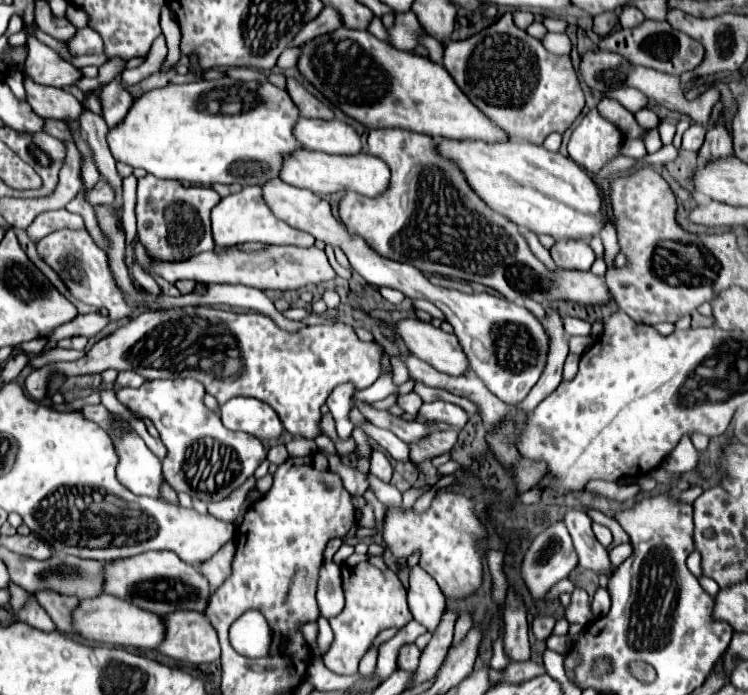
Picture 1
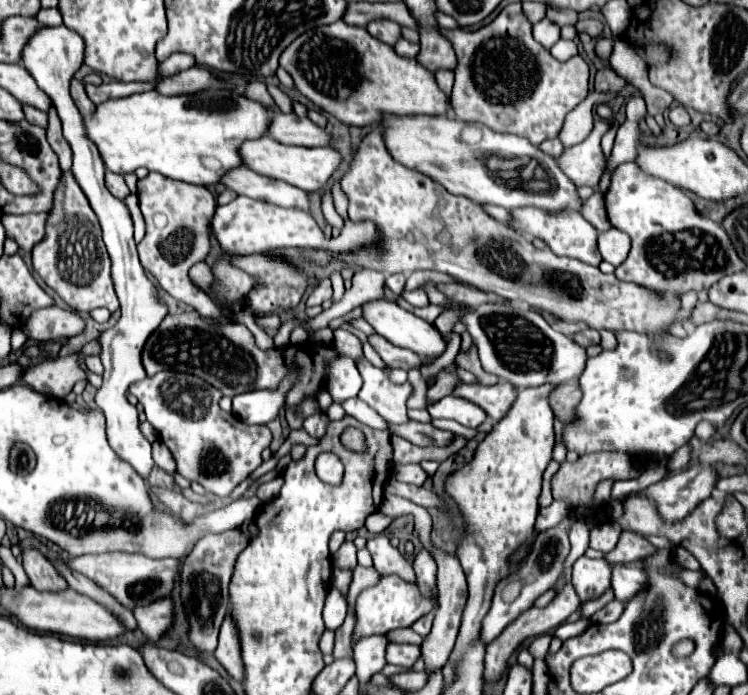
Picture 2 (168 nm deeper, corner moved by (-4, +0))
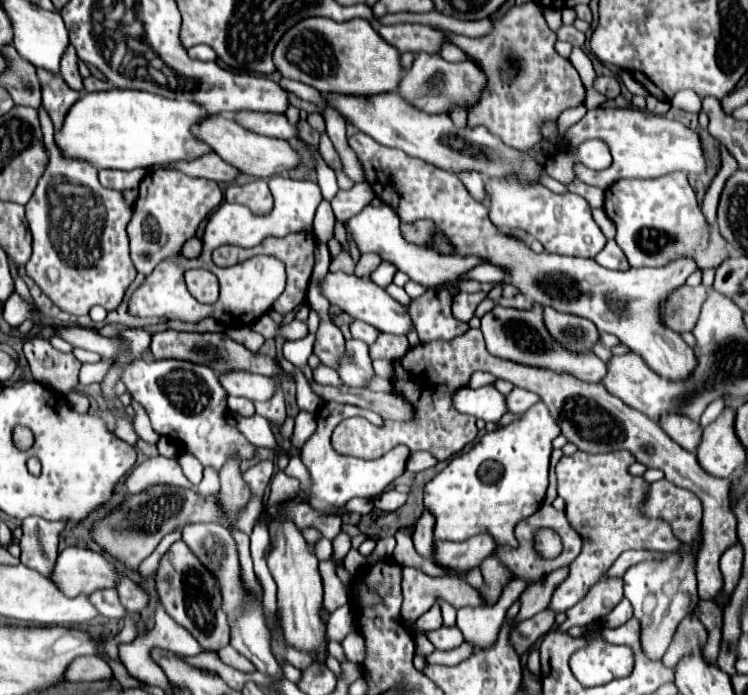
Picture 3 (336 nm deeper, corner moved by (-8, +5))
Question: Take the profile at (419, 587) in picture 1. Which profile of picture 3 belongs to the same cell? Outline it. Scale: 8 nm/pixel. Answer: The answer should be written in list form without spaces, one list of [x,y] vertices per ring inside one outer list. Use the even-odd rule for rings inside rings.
[[[424,509],[422,517],[418,519],[416,523],[416,529],[414,529],[414,547],[420,555],[424,557],[430,557],[432,555],[432,543],[434,543],[434,535],[432,535],[432,529],[434,529],[434,515],[430,515],[428,509]]]

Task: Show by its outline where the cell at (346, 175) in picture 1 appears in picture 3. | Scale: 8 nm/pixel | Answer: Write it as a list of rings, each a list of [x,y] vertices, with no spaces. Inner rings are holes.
[[[210,115],[210,117],[202,119],[202,123],[196,123],[194,127],[190,127],[190,133],[194,135],[194,139],[210,145],[210,149],[216,155],[220,155],[226,163],[238,167],[238,171],[242,171],[246,175],[272,177],[272,175],[278,175],[278,173],[288,171],[298,165],[298,155],[286,141],[246,131],[234,119],[226,119],[222,115]]]

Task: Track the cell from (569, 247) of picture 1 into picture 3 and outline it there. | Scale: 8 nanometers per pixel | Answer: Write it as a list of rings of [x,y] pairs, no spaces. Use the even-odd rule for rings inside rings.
[[[506,175],[506,179],[486,179],[486,205],[490,209],[490,221],[498,229],[518,227],[538,239],[548,253],[558,255],[574,255],[574,257],[596,257],[604,245],[606,237],[600,227],[594,223],[590,205],[574,193],[556,195],[542,185],[522,183],[514,179],[514,175]]]

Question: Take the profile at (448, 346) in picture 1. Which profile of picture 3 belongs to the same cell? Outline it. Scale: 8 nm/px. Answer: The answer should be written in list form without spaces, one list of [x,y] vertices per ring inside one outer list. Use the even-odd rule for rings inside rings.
[[[328,271],[326,279],[322,279],[322,283],[318,283],[322,287],[322,295],[326,295],[326,299],[330,299],[332,305],[340,307],[344,313],[348,313],[354,319],[360,319],[364,323],[374,325],[378,331],[384,333],[394,333],[394,335],[406,335],[408,329],[412,327],[412,319],[408,315],[408,309],[398,303],[396,299],[392,299],[382,287],[378,287],[374,281],[370,279],[362,279],[358,275],[346,275],[342,271]]]

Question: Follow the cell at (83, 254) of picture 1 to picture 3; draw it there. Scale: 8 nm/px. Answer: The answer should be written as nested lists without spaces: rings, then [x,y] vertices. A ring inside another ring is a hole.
[[[44,107],[38,109],[44,145],[50,163],[40,177],[32,199],[26,203],[26,219],[34,237],[34,251],[26,263],[26,275],[50,301],[70,315],[88,315],[94,305],[112,311],[136,277],[128,253],[126,225],[132,207],[120,191],[100,185],[98,169],[86,161],[64,159],[54,143],[54,125]]]

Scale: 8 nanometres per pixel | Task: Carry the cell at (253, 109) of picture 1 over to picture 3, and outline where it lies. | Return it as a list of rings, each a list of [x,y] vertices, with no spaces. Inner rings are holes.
[[[108,89],[86,93],[68,111],[62,127],[54,131],[56,147],[66,159],[82,159],[98,169],[136,169],[190,161],[210,153],[206,143],[192,137],[190,127],[208,113],[192,101],[176,101],[146,91]]]

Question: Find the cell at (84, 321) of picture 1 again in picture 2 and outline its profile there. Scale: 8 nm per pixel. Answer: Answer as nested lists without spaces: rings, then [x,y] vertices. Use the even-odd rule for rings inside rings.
[[[52,306],[52,308],[36,310],[22,330],[28,338],[34,338],[38,342],[48,342],[58,338],[78,336],[84,332],[84,328],[86,322],[78,312]]]

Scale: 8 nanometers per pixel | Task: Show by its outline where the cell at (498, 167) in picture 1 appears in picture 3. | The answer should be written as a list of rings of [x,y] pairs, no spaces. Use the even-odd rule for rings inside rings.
[[[396,91],[390,95],[322,95],[326,105],[336,109],[348,123],[352,123],[362,133],[370,135],[374,141],[386,147],[396,147],[410,157],[418,157],[426,163],[442,167],[446,171],[458,173],[466,169],[476,169],[486,177],[504,177],[508,173],[520,175],[524,181],[538,183],[542,167],[524,155],[524,151],[504,145],[496,135],[484,127],[458,129],[448,115],[428,115],[406,103]]]

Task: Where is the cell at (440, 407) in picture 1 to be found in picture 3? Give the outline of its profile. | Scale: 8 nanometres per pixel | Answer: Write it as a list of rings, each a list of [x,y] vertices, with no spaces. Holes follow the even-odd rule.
[[[486,385],[480,389],[464,387],[456,391],[454,407],[460,413],[474,415],[476,419],[498,423],[506,413],[506,397],[494,385]]]

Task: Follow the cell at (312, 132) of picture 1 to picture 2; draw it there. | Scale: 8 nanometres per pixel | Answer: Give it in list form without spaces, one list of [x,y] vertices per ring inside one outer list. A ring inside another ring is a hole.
[[[276,114],[270,124],[270,134],[282,144],[296,146],[330,146],[332,134],[326,128],[312,124],[310,118],[298,118],[296,114]]]

